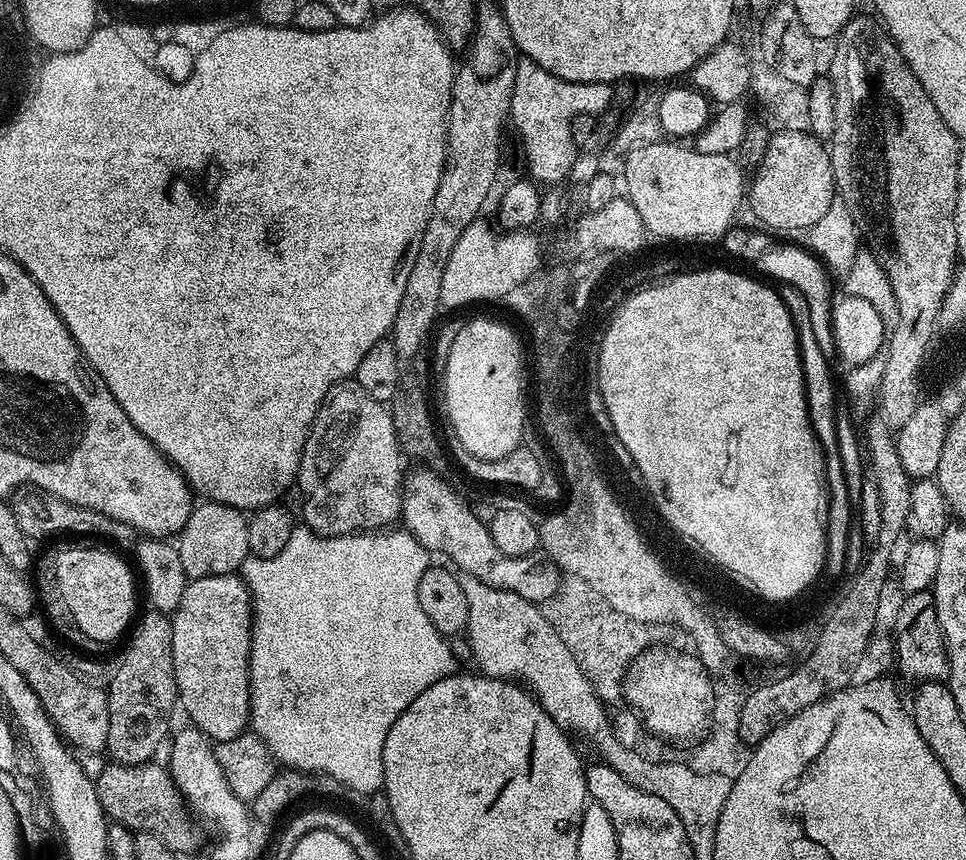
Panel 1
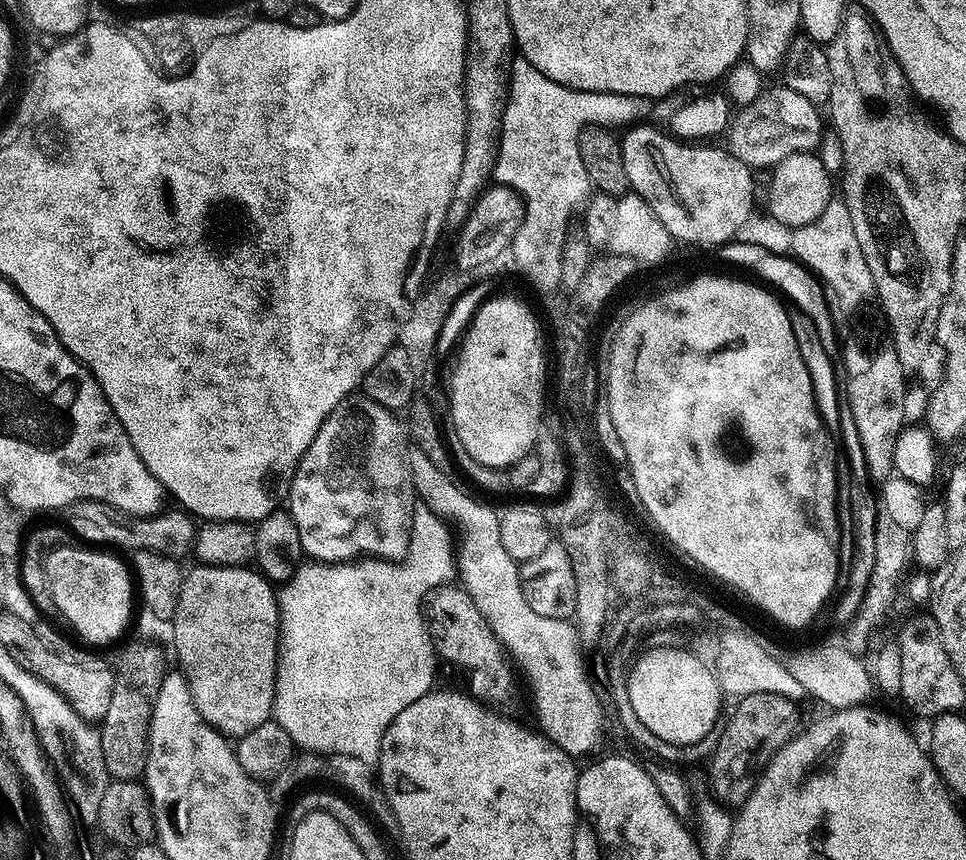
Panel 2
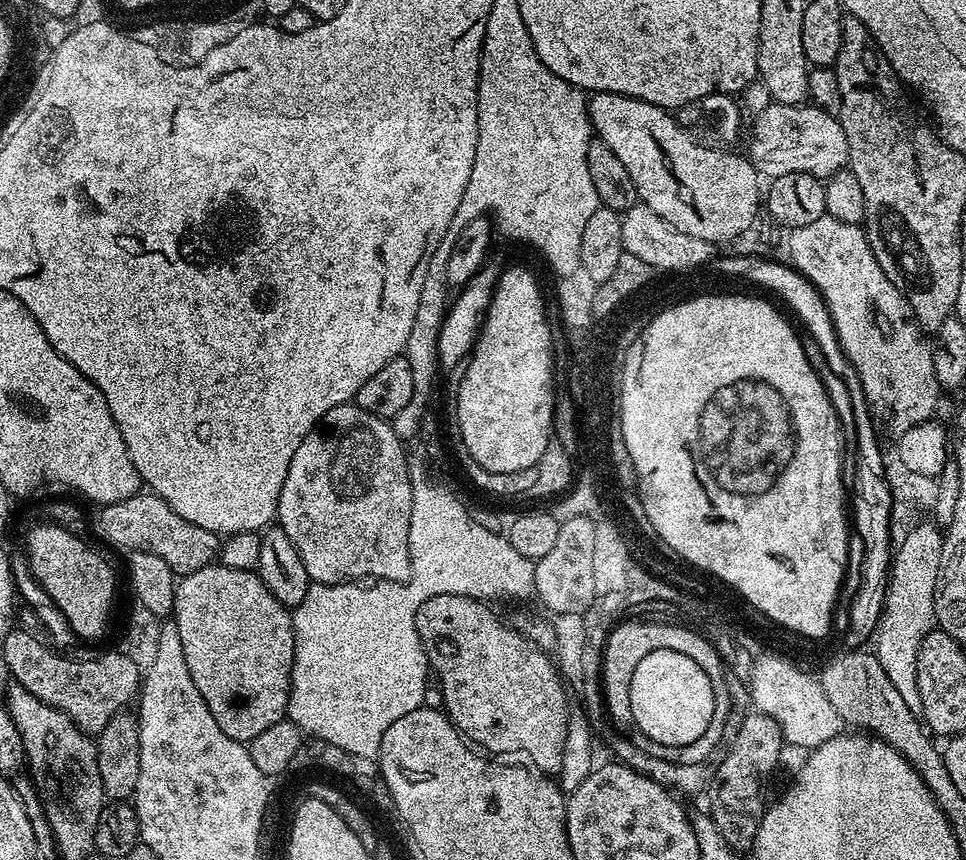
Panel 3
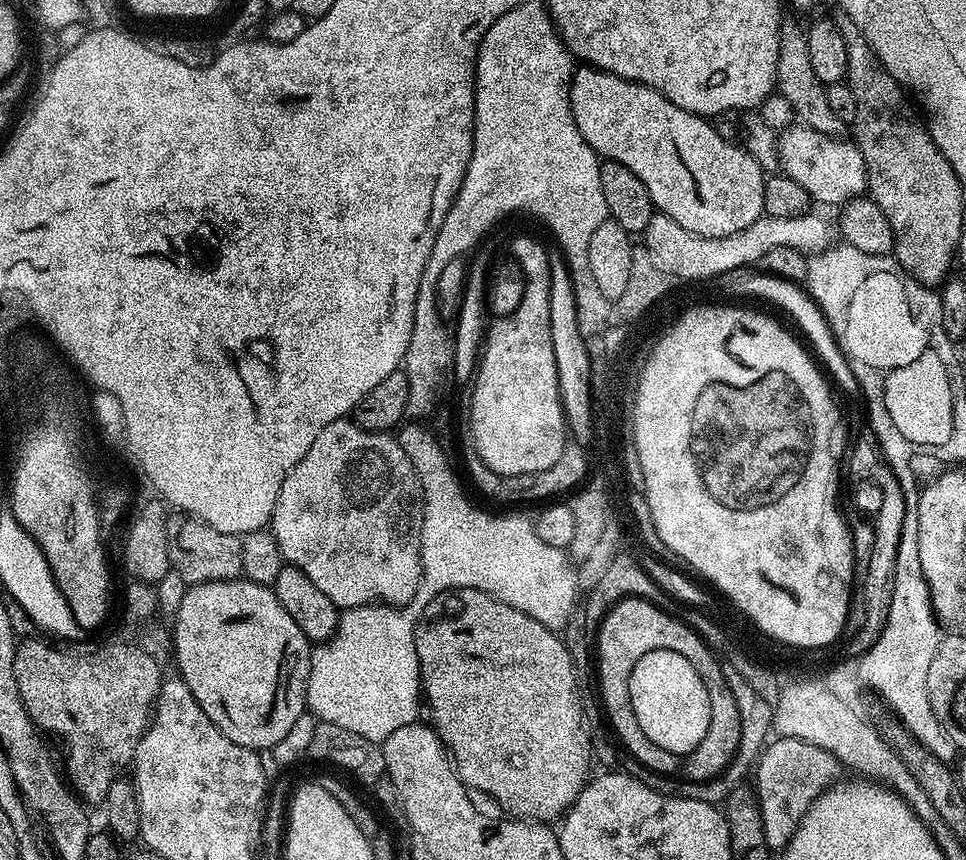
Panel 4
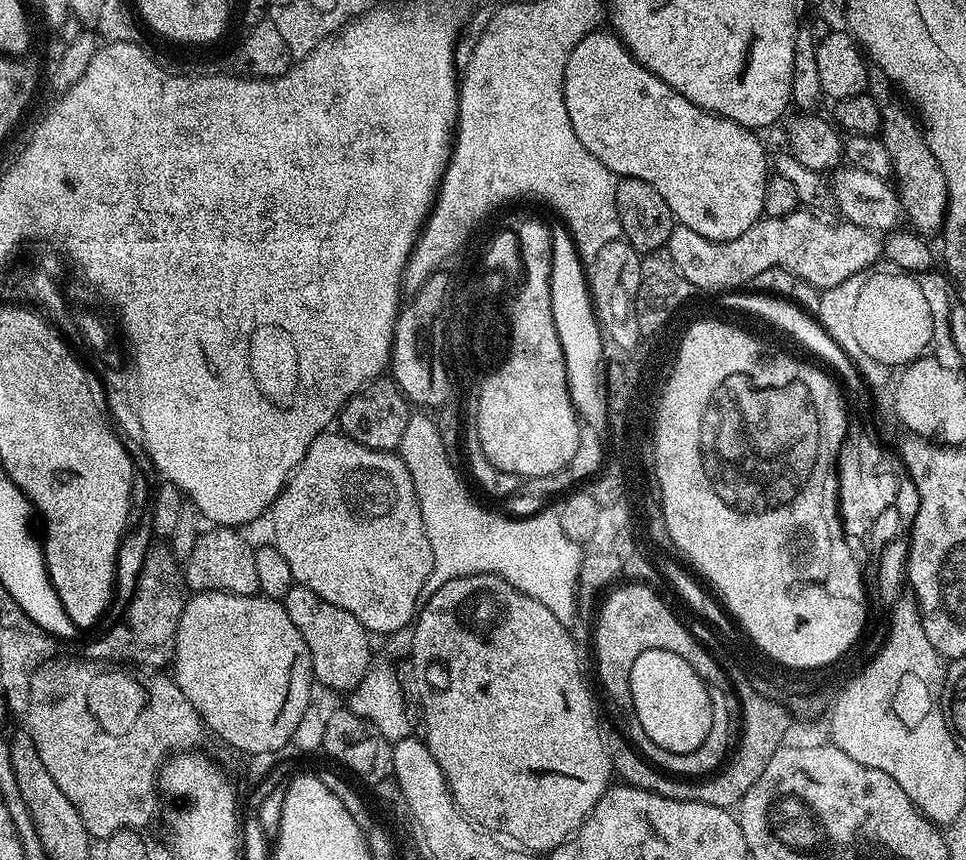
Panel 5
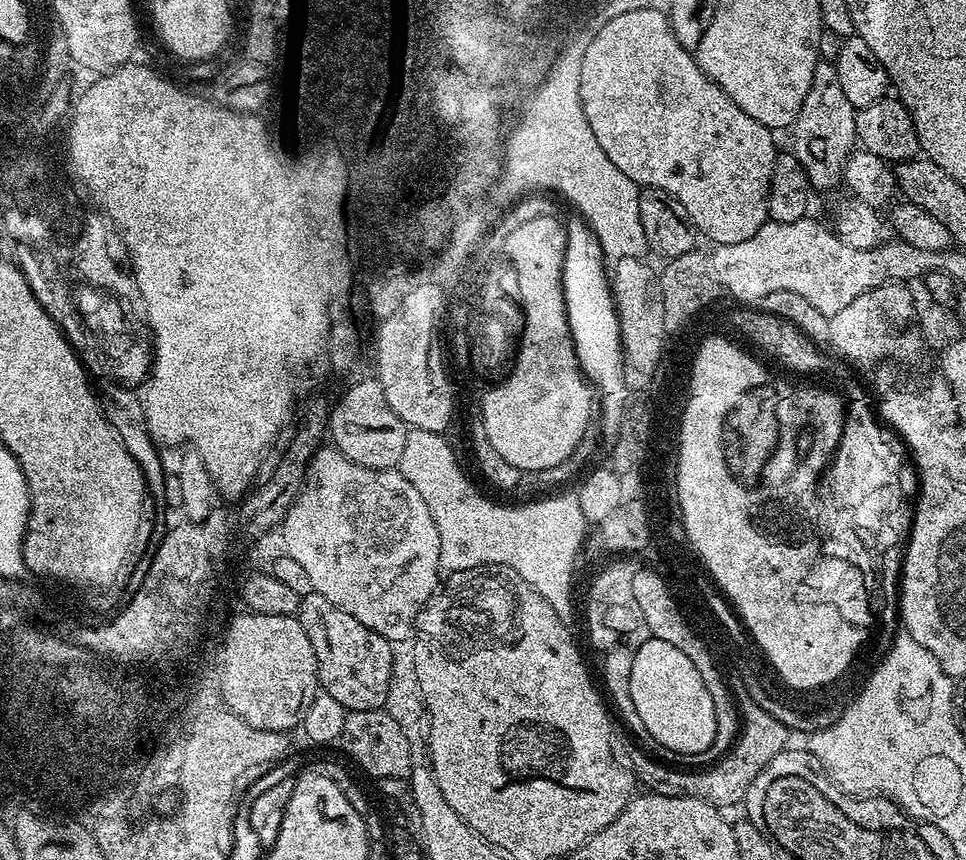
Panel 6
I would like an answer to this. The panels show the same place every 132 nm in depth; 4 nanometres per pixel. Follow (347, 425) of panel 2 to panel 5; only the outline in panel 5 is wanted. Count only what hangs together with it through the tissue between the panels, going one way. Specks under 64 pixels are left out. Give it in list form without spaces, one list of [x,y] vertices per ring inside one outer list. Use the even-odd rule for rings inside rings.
[[[339,430],[323,432],[314,442],[310,442],[310,450],[298,462],[298,466],[292,472],[288,483],[278,494],[278,498],[272,503],[270,517],[273,520],[273,538],[271,543],[286,558],[290,566],[290,574],[293,581],[299,587],[314,590],[318,598],[326,598],[326,602],[334,602],[334,606],[342,606],[342,610],[350,610],[358,622],[367,628],[369,633],[389,632],[395,634],[403,632],[415,621],[418,615],[418,605],[425,595],[424,587],[432,573],[434,566],[434,554],[430,550],[430,542],[426,538],[426,530],[422,522],[422,510],[418,506],[418,498],[414,490],[414,482],[410,478],[410,470],[402,462],[402,458],[396,452],[383,452],[382,450],[370,450],[370,446],[362,446],[354,442]]]

